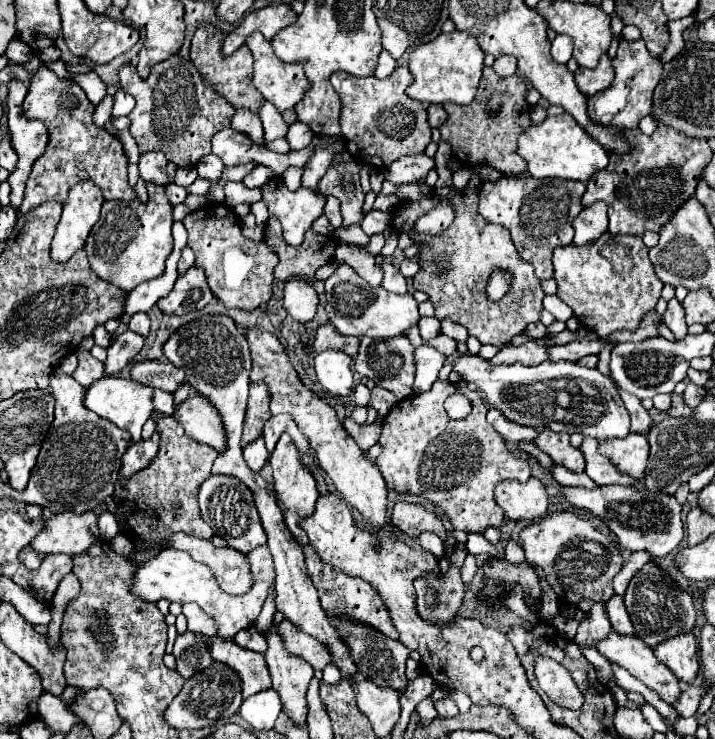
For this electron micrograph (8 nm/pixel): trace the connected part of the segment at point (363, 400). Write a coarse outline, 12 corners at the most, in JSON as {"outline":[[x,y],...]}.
{"outline":[[360,383],[353,399],[358,406],[368,406],[370,389]]}

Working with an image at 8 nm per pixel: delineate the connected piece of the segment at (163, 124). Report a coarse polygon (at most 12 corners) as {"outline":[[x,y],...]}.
{"outline":[[179,54],[141,78],[129,132],[141,154],[195,166],[235,108]]}

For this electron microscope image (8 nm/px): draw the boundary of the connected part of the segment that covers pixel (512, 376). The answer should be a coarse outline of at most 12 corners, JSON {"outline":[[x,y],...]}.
{"outline":[[577,362],[453,366],[521,426],[625,438],[615,384]]}

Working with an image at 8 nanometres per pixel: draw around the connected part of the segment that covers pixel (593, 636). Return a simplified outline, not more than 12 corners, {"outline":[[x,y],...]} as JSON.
{"outline":[[595,602],[575,642],[595,646],[611,632],[605,602]]}

